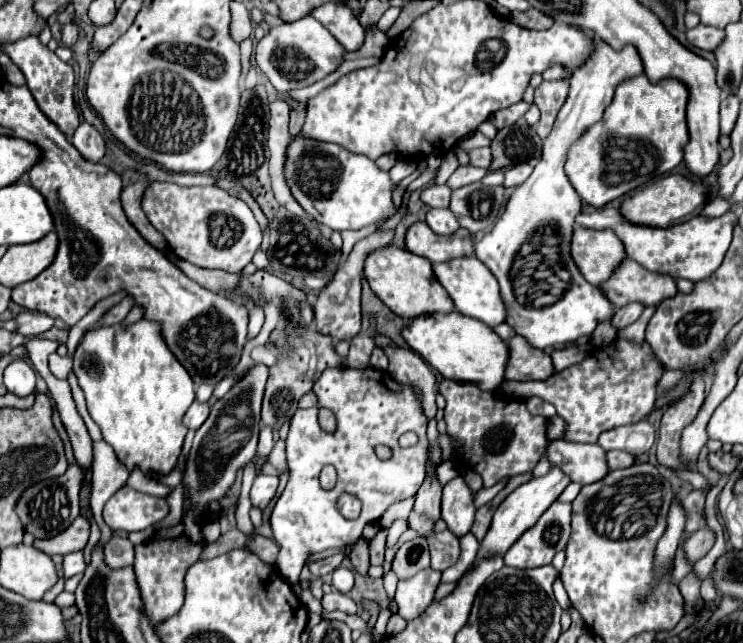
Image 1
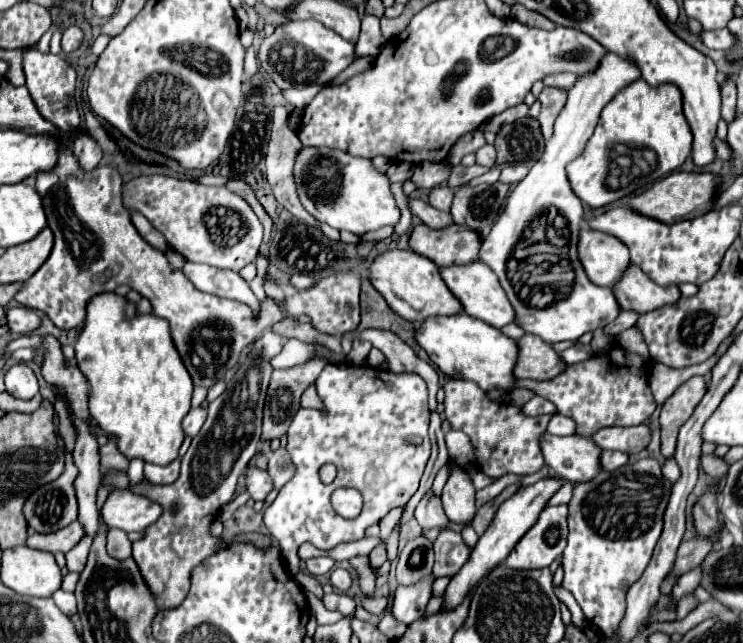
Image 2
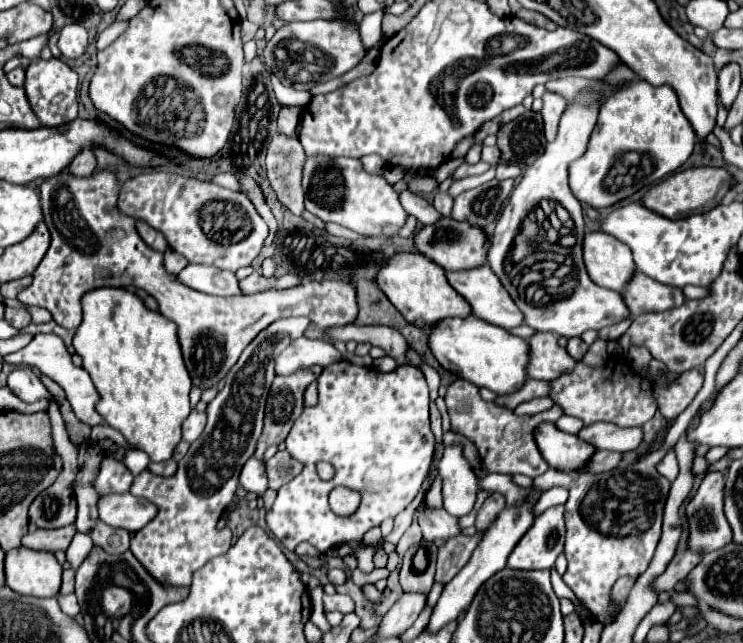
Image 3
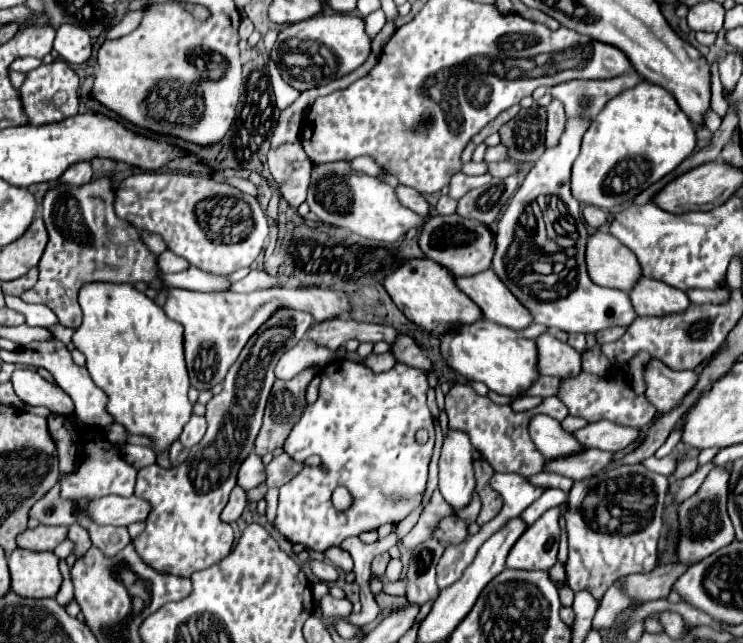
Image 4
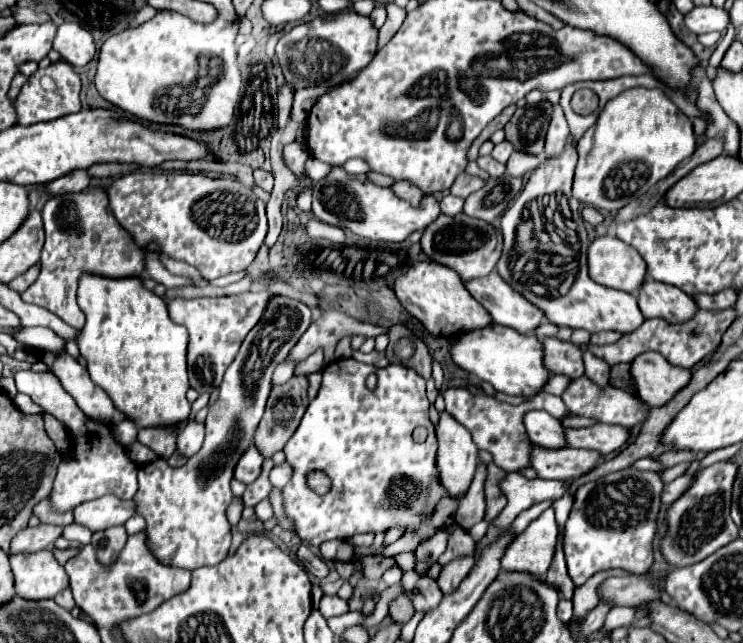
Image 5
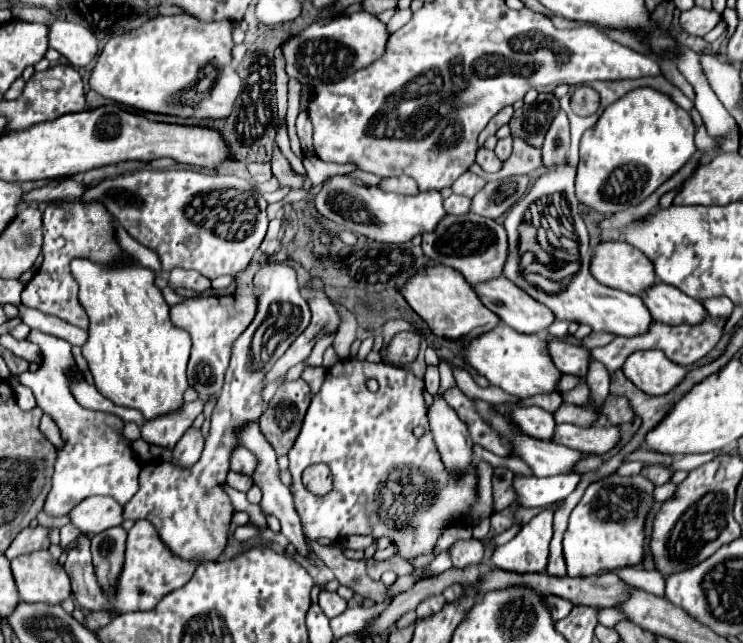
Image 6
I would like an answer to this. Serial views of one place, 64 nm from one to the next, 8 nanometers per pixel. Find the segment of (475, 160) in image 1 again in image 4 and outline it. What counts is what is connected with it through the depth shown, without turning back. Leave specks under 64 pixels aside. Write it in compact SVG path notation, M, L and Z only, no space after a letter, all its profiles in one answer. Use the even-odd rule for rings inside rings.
M498 144L494 148L486 148L486 154L484 154L484 162L502 162L506 160L506 146Z

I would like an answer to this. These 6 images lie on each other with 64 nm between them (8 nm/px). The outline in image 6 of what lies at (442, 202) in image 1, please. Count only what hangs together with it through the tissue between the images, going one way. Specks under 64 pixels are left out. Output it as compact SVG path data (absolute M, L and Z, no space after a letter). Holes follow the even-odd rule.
M452 194L444 200L444 210L446 210L446 214L464 214L464 212L468 212L468 204L470 204L470 200L466 196Z

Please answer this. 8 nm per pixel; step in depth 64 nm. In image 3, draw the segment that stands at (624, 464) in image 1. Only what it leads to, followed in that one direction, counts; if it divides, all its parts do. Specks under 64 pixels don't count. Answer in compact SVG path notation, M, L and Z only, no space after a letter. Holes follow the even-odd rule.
M596 450L596 454L592 456L592 462L588 464L588 470L584 472L590 472L590 474L598 474L598 472L608 472L608 470L614 470L618 466L618 462L622 460L622 454L620 452L610 452L610 450Z

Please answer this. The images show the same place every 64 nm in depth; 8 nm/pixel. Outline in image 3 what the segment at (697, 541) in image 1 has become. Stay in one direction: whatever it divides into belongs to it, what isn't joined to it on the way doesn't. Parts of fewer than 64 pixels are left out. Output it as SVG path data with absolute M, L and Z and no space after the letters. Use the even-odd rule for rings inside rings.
M690 548L678 550L676 556L672 558L672 562L668 564L668 570L664 574L660 574L660 578L656 578L656 592L672 590L676 586L676 582L684 580L694 570L694 566L702 560L702 556L704 556L702 552L694 552Z

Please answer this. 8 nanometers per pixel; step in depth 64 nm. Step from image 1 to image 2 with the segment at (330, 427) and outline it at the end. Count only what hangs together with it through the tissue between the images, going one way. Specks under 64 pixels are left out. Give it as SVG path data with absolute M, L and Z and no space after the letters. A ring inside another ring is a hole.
M310 386L304 394L302 394L302 402L300 402L300 406L304 406L304 408L316 408L316 410L325 411L324 404L318 400L318 394L316 394L316 388L314 386Z

